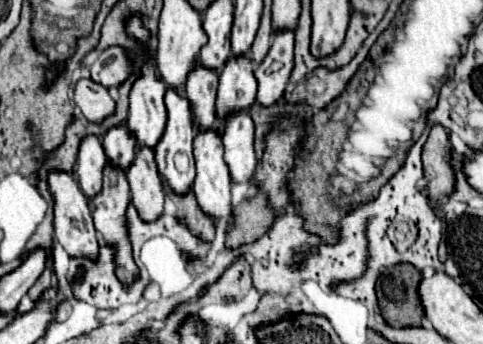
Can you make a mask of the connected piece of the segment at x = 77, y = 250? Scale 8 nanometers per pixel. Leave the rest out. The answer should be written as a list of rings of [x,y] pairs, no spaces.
[[[50,170],[48,172],[48,192],[52,194],[52,200],[54,200],[54,238],[64,246],[64,250],[70,256],[96,258],[98,254],[96,230],[90,218],[88,198],[80,190],[76,174],[66,172],[66,170]]]

